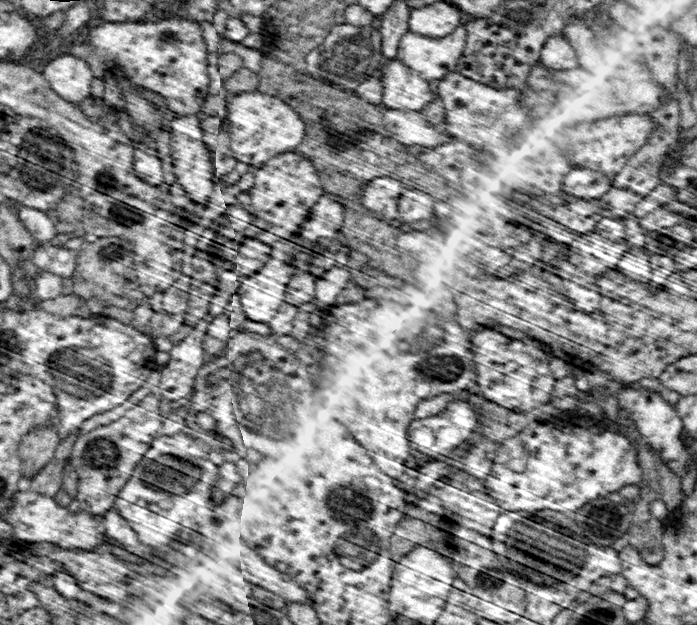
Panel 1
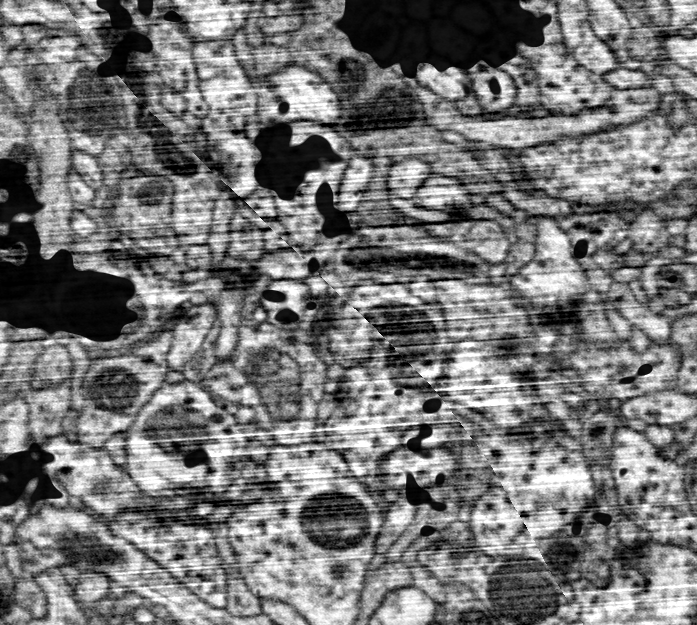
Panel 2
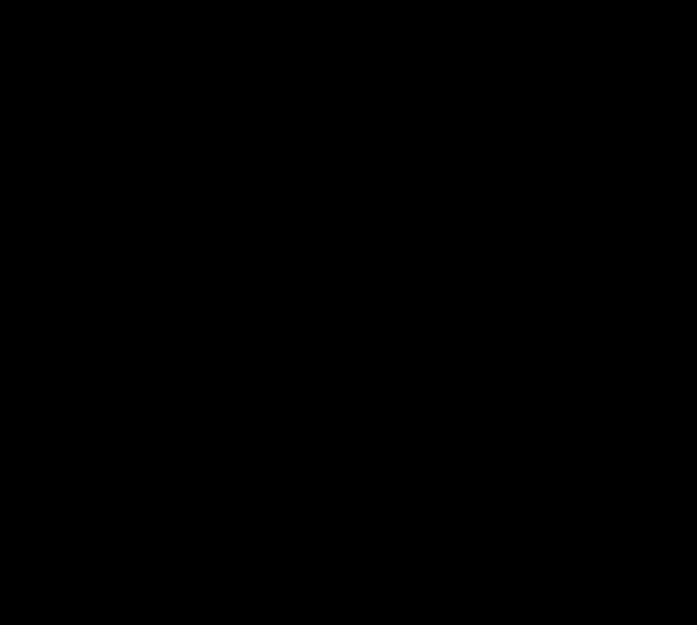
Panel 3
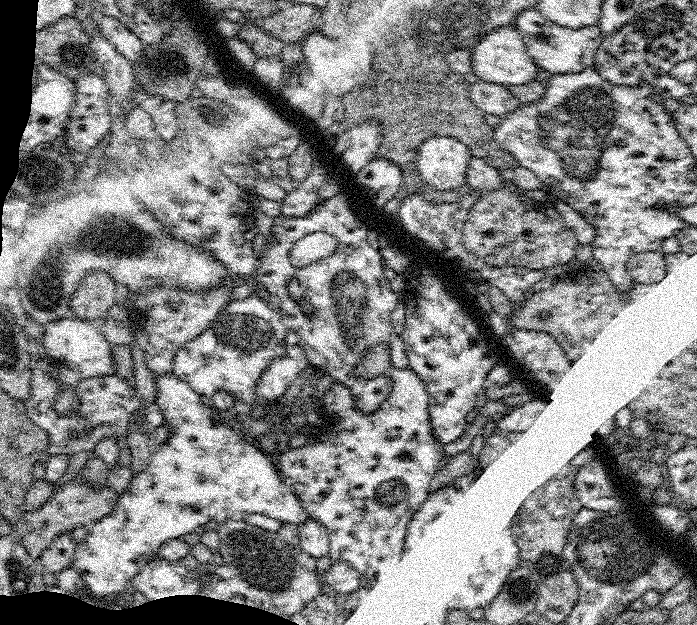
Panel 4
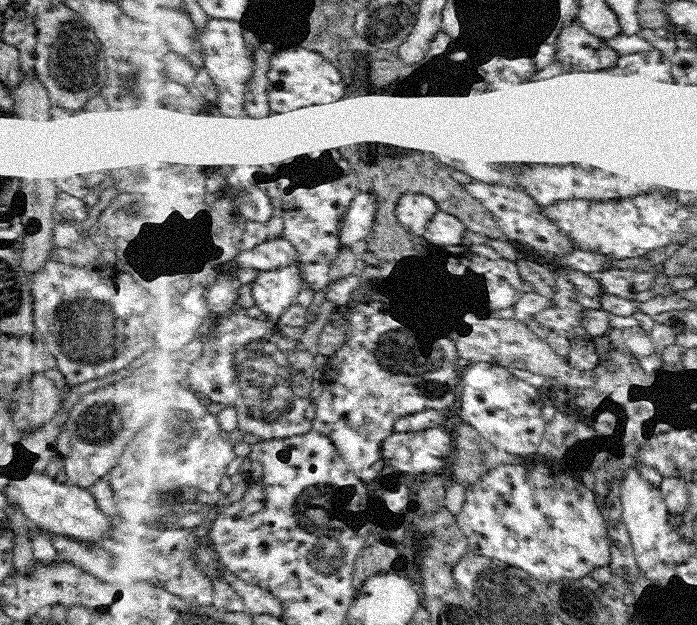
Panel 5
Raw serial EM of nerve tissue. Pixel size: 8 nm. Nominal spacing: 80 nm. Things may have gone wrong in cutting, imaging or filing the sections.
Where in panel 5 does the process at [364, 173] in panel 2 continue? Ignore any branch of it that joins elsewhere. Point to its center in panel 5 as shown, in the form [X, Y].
[359, 220]

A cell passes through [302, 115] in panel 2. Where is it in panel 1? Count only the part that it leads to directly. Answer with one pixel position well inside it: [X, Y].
[262, 127]

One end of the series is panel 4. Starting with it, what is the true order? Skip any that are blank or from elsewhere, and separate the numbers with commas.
4, 1, 5, 2

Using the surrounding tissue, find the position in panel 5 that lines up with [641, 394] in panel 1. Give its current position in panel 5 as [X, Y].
[625, 464]

